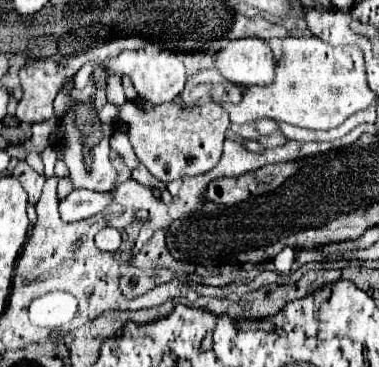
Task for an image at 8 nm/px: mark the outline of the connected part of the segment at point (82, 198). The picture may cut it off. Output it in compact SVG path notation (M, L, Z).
M72 190L64 200L60 200L60 218L66 222L84 220L102 212L110 202L110 194L90 192L90 190Z

